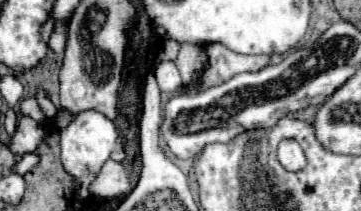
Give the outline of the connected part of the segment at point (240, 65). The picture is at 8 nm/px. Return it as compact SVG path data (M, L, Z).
M209 44L205 50L209 56L209 66L203 72L199 86L183 86L181 92L195 94L209 86L223 84L239 72L257 72L269 64L269 56L243 56L225 48L223 44Z

